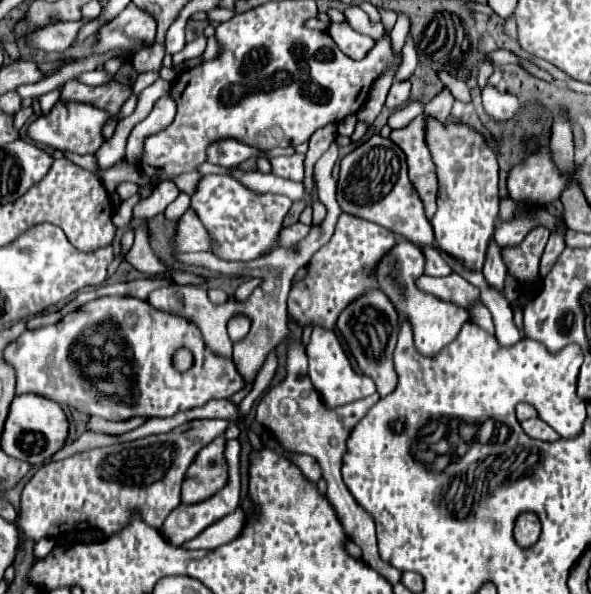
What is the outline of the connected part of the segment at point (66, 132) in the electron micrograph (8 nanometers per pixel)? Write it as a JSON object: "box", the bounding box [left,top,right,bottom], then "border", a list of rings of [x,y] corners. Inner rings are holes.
{"box":[28,101,110,153],"border":[[[58,101],[52,111],[46,117],[38,117],[30,127],[28,127],[28,137],[46,143],[54,149],[60,151],[72,151],[72,153],[94,153],[104,137],[102,137],[102,127],[110,115],[104,109],[96,109],[94,105],[88,103],[78,103],[78,101]]]}

